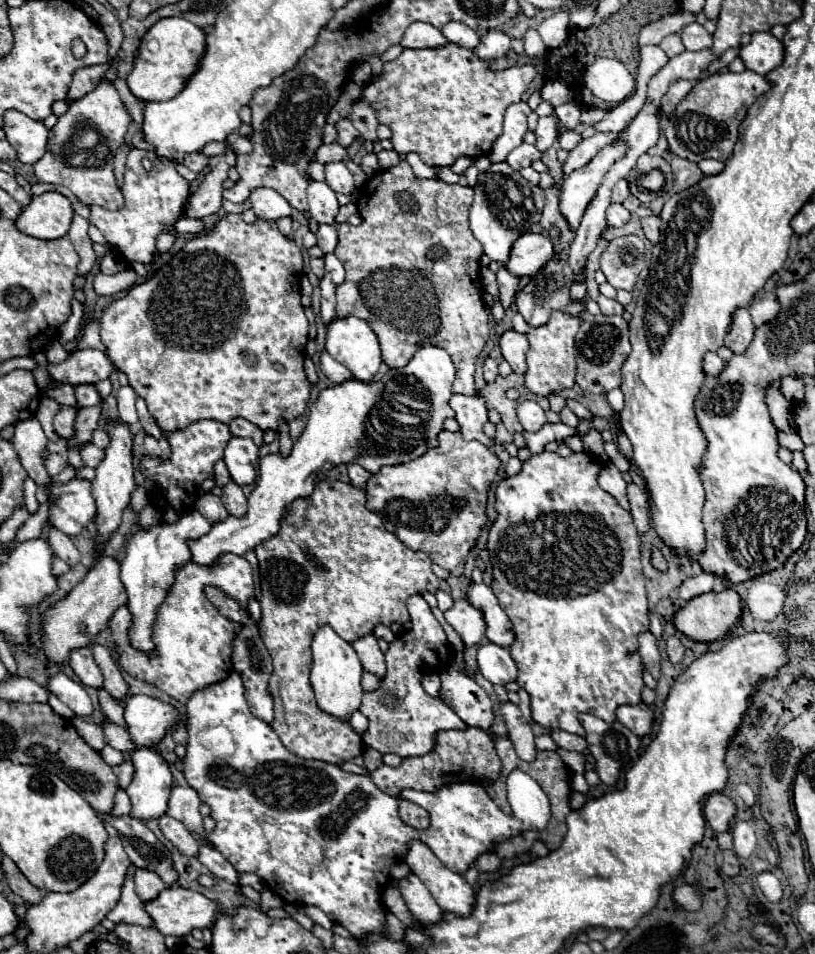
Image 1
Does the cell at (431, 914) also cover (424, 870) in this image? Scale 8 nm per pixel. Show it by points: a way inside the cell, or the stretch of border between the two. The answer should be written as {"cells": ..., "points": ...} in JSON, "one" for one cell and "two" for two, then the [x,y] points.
{"cells":"two","points":[[411,873],[415,874],[425,884],[427,890],[431,892],[444,913]]}

